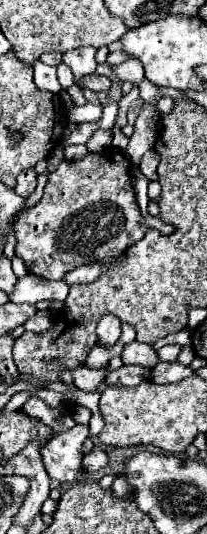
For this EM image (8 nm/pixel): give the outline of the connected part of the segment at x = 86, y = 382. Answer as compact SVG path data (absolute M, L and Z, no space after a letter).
M79 367L77 371L71 371L71 375L73 375L75 387L79 387L83 391L95 391L97 385L105 379L105 373L103 371L89 369L89 367Z

